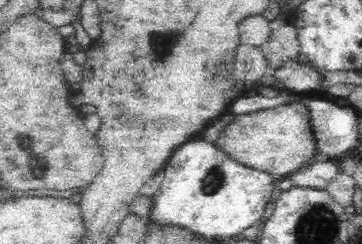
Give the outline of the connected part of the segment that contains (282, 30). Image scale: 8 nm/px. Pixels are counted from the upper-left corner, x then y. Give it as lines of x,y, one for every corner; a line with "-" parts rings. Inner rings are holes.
279,16
270,20
272,37
267,43
258,45
262,55
266,58
266,65
277,69
288,59
296,58
300,51
296,29
286,19

